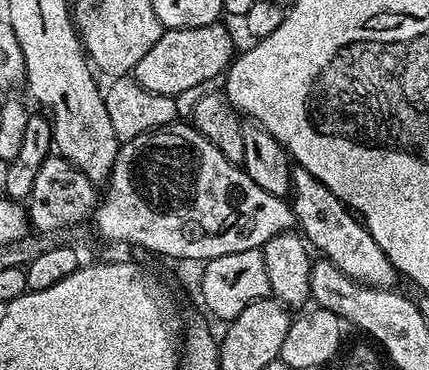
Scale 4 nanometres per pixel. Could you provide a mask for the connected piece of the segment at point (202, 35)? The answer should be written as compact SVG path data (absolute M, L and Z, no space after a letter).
M224 22L193 28L170 28L160 35L154 46L150 46L142 62L138 62L134 79L154 94L180 98L183 92L214 79L216 75L219 77L233 59L232 36Z

